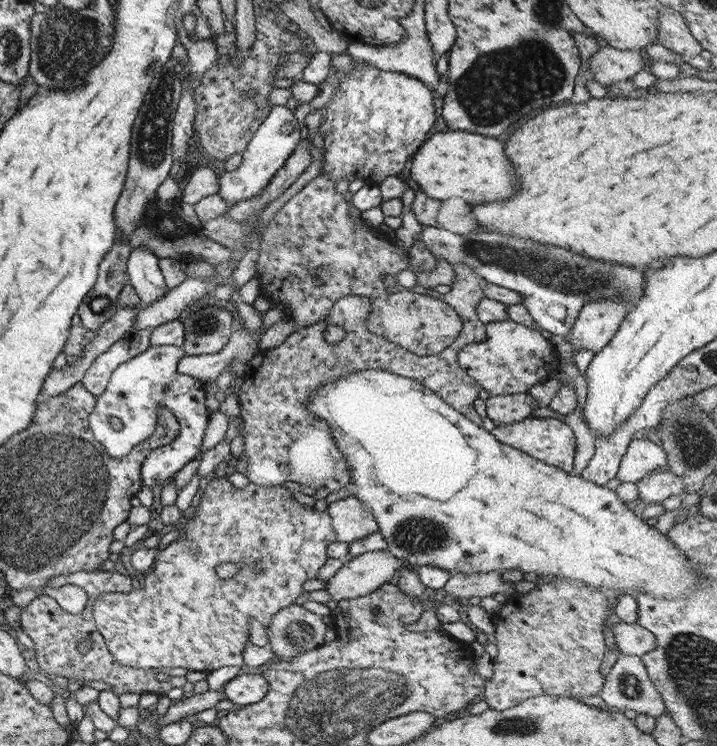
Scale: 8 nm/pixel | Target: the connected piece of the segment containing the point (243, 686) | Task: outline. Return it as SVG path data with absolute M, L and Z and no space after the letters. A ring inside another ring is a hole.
M251 673L235 676L223 686L225 698L242 707L260 702L268 694L269 688L270 683L266 678Z

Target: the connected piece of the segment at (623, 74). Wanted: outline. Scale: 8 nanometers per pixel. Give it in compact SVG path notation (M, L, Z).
M610 45L598 47L598 51L588 59L592 78L604 86L631 80L638 71L646 70L646 65L639 51L612 48Z

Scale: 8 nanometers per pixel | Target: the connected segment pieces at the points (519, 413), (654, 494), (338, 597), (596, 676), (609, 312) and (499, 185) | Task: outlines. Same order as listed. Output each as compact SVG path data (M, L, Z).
M530 393L490 395L486 407L488 417L496 425L520 422L540 408Z
M658 471L644 476L638 483L639 497L648 504L661 504L662 500L672 495L683 494L683 483L670 471Z
M387 549L370 551L345 560L342 568L326 581L324 589L337 602L355 599L388 583L396 570L405 564Z
M562 578L555 579L551 583L542 583L525 595L516 593L508 595L502 609L498 610L498 612L494 613L492 616L492 623L496 628L495 638L498 655L493 661L494 675L486 681L485 690L483 692L489 708L502 711L523 703L525 700L542 695L566 696L581 702L586 701L588 696L596 696L607 679L607 677L604 677L601 666L604 662L604 655L606 654L606 644L604 643L604 631L602 630L602 625L604 625L604 621L608 618L608 605L609 600L606 592L599 592L598 590L588 588L584 584L575 584Z
M620 296L584 304L575 320L574 329L565 337L566 342L570 342L576 351L598 353L615 336L631 308L631 301Z
M449 130L436 132L417 150L407 173L426 195L436 200L460 197L468 204L508 200L520 190L516 169L504 154L504 144L496 137Z

